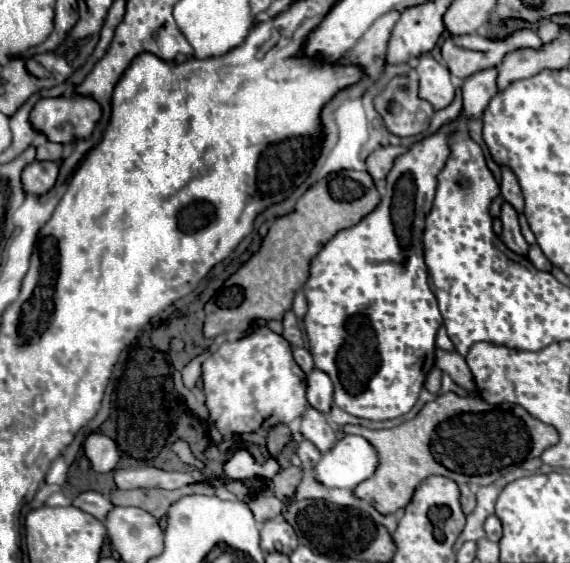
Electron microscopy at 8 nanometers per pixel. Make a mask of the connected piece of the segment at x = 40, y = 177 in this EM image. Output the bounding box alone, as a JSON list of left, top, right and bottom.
[22,161,58,195]

